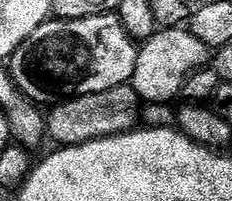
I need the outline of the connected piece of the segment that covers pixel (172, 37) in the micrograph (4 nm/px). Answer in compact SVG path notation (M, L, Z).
M188 29L158 31L153 39L140 47L138 62L132 76L132 88L146 105L168 105L182 93L184 82L200 71L210 59L211 52Z

